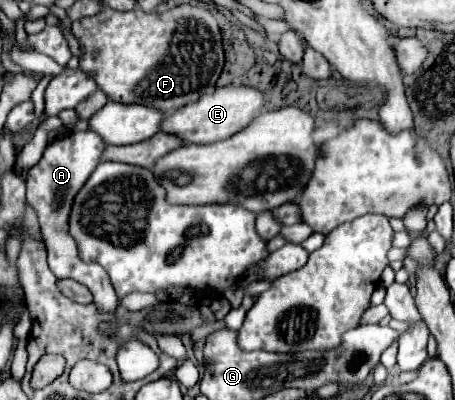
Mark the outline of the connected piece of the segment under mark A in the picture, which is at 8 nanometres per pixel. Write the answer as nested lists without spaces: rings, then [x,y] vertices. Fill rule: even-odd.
[[[70,132],[68,136],[58,138],[56,142],[48,144],[44,150],[42,160],[30,170],[28,180],[26,180],[26,200],[32,204],[32,208],[38,214],[40,228],[44,234],[46,242],[46,252],[48,252],[48,266],[56,278],[72,278],[92,292],[92,302],[100,312],[110,312],[116,310],[118,306],[118,296],[110,284],[110,278],[106,276],[104,268],[98,264],[86,264],[78,256],[78,248],[74,238],[68,234],[68,214],[74,196],[78,190],[84,186],[96,164],[100,162],[100,156],[104,152],[106,144],[102,138],[94,132]]]

